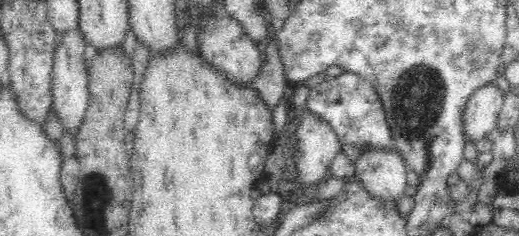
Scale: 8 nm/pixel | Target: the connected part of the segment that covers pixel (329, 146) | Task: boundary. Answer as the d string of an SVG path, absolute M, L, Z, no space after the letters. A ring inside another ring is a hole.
M302 85L300 88L294 90L291 100L292 104L294 104L294 109L298 110L298 114L300 114L300 118L298 118L298 129L291 137L291 141L296 150L294 157L296 177L294 177L294 180L301 181L296 183L300 184L302 190L305 190L305 188L308 190L314 185L317 187L322 181L331 177L329 165L332 164L332 160L334 160L336 154L342 151L340 139L331 124L329 124L323 116L311 112L311 110L306 107L306 102L310 94L311 89L306 85Z

